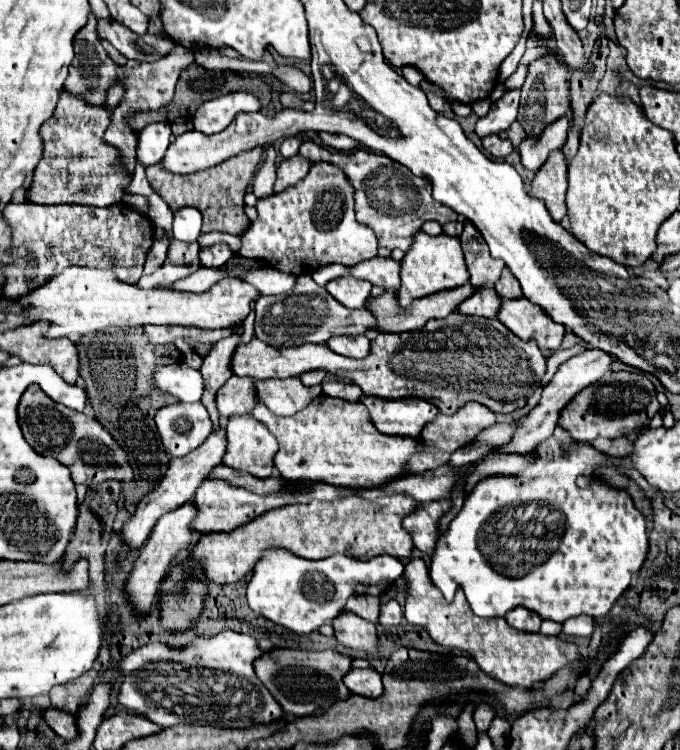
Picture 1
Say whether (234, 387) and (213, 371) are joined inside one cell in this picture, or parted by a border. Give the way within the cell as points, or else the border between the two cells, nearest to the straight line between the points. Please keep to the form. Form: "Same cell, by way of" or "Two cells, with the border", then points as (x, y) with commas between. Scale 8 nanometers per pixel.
Two cells, with the border (222, 420), (219, 411), (216, 407), (216, 395), (219, 391), (219, 388), (222, 388), (223, 384), (225, 384), (225, 382), (233, 375)

